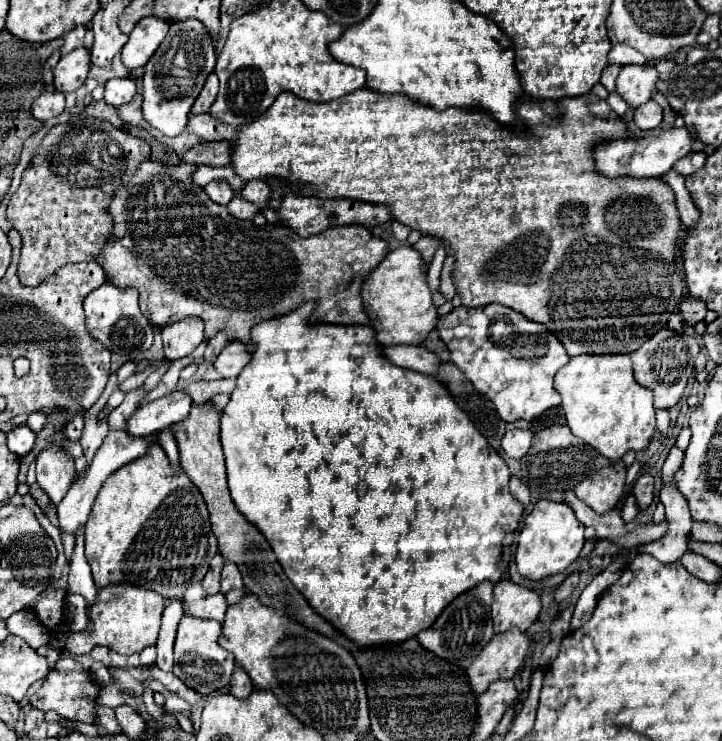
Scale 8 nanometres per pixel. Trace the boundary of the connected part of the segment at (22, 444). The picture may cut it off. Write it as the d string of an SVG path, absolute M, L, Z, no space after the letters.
M18 425L8 433L8 449L18 457L26 455L34 447L36 435L28 425Z

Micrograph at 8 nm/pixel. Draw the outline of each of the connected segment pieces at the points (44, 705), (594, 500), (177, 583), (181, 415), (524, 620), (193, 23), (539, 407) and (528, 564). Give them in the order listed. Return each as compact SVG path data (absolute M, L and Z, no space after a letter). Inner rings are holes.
M60 659L52 669L50 675L44 679L42 687L30 697L30 705L38 711L56 711L60 719L66 721L80 721L80 723L94 723L94 703L100 695L100 685L84 671L82 663L74 659Z
M620 461L616 465L602 467L594 477L578 483L574 487L574 493L596 513L606 513L620 505L624 493L624 479L626 479L626 467Z
M158 443L150 447L150 455L142 455L142 459L120 467L104 481L86 521L86 559L92 567L98 589L112 583L132 583L146 585L166 599L178 599L188 585L204 579L206 571L210 569L210 559L216 555L216 551L216 537L210 529L208 509L198 487L194 487L182 467L170 463Z
M174 391L170 395L144 403L126 419L126 433L128 435L158 433L170 427L172 423L186 419L190 407L192 407L192 399L182 391Z
M500 581L494 585L494 633L506 633L512 627L528 631L528 627L538 619L538 613L540 597L536 591L520 587L512 581Z
M182 19L174 21L170 25L170 31L158 51L150 57L146 63L146 71L142 77L142 111L144 119L158 131L162 131L168 137L176 137L184 131L186 121L188 121L188 111L192 103L196 101L198 93L202 91L206 77L214 71L216 65L216 53L214 53L214 43L210 33L198 23L196 19ZM176 63L186 63L186 67L178 67Z
M490 303L476 309L452 309L448 315L438 319L436 329L450 349L450 361L496 405L496 411L504 421L532 421L544 411L560 405L560 395L552 381L556 371L564 367L570 357L562 343L542 327L542 323L528 321L506 305Z
M538 501L534 511L524 519L524 527L518 535L516 565L518 573L530 581L540 581L564 571L582 551L584 525L576 519L574 511L566 503Z

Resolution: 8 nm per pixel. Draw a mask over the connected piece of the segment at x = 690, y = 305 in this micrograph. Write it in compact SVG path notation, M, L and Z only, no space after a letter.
M684 299L682 305L680 305L680 313L682 313L682 319L686 325L694 327L696 323L704 321L706 317L706 305L702 301L694 301L694 299Z

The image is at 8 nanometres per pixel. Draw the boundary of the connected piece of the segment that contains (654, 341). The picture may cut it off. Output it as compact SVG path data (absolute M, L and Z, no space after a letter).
M660 329L650 341L646 341L638 351L630 355L634 363L634 377L642 387L652 389L656 409L670 409L680 401L688 377L694 373L694 359L698 353L700 345L692 337L670 329Z

